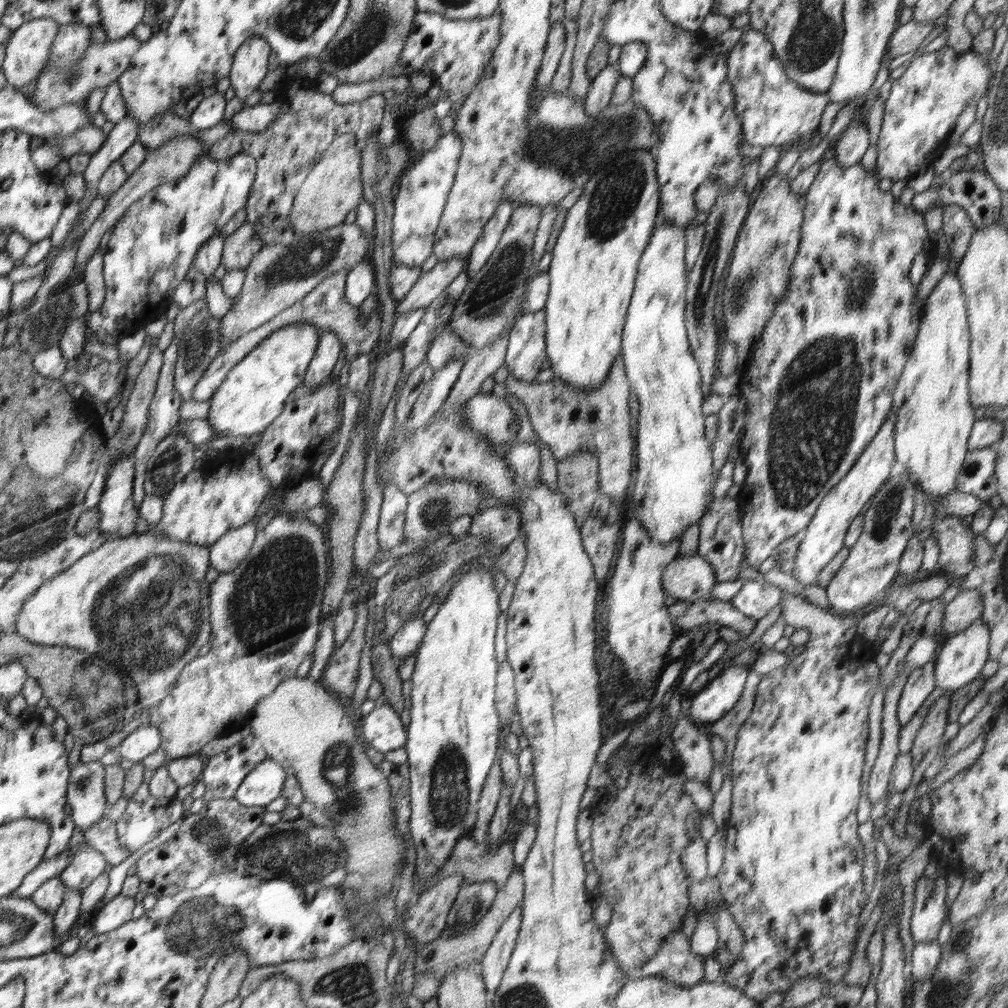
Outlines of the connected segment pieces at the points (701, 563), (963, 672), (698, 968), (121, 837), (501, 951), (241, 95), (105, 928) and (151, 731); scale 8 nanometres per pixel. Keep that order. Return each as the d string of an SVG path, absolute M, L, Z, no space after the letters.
M701 556L674 559L663 570L662 590L679 600L699 600L715 585L715 570Z
M976 619L967 629L961 630L955 635L947 636L943 645L933 659L937 664L934 672L937 689L952 692L969 684L980 677L981 671L990 658L989 654L989 626Z
M682 929L662 943L656 954L637 971L637 976L660 976L678 986L694 986L703 981L704 961L692 954L689 938Z
M148 769L146 772L146 782L142 783L140 787L134 792L134 795L128 799L128 806L126 811L122 814L120 819L115 823L117 828L118 842L122 848L130 851L131 854L138 850L146 842L154 840L156 836L170 824L174 824L179 818L183 818L185 810L183 809L183 801L174 798L171 801L160 801L154 796L150 796L148 780L150 780L152 772Z
M518 905L503 922L491 945L481 958L479 971L485 988L496 991L515 947L522 918L522 907Z
M261 36L251 37L242 48L237 50L233 60L232 72L229 74L231 88L241 102L258 89L268 72L268 58L271 46Z
M121 894L106 903L95 917L93 924L95 934L104 934L120 928L132 920L132 910L136 906L134 897L124 897Z
M156 726L138 727L128 735L118 746L119 755L122 758L136 763L159 749L161 745L161 732Z

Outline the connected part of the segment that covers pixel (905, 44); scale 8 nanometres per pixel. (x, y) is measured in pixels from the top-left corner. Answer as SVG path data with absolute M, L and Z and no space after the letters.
M909 21L906 24L899 24L889 40L885 59L896 58L918 49L924 38L932 32L933 27L934 21L927 23Z

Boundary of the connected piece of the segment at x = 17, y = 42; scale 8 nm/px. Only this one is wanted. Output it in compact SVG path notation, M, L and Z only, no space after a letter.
M37 18L13 30L12 36L7 42L1 66L7 84L20 87L40 76L40 72L46 68L46 61L49 60L52 52L53 41L56 40L57 33L60 32L60 25L53 18Z

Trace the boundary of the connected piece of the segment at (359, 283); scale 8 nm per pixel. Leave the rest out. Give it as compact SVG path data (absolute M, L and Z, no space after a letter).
M368 260L353 266L345 280L345 297L350 306L359 307L376 292L375 274Z

